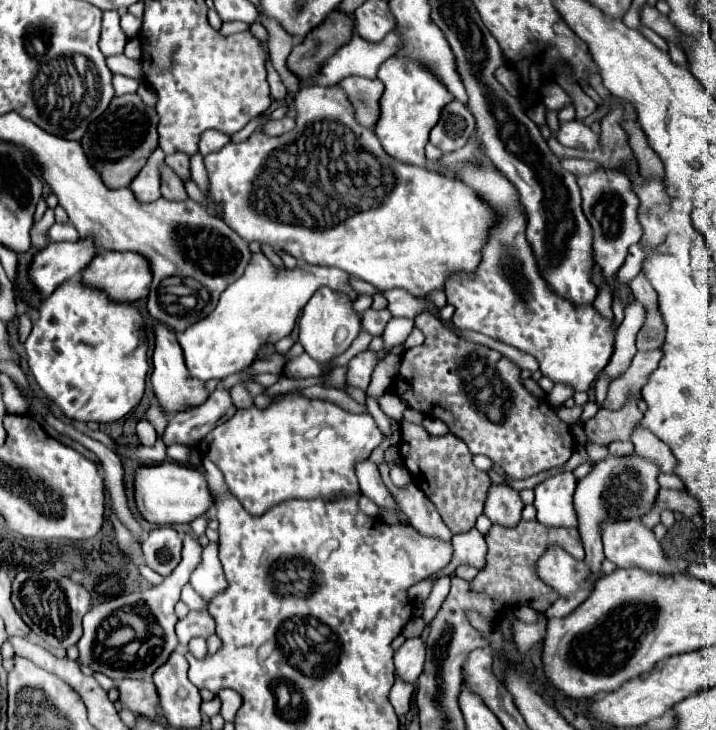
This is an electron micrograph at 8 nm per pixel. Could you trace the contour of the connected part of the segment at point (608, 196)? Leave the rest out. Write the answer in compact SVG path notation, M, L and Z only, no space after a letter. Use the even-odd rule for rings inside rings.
M600 168L590 174L578 176L578 184L582 188L582 210L592 226L594 232L594 254L596 262L604 270L604 278L612 282L612 276L618 272L618 268L624 264L624 258L628 254L628 248L636 242L640 242L644 228L638 222L638 196L632 190L630 178L624 174L618 174L610 168Z

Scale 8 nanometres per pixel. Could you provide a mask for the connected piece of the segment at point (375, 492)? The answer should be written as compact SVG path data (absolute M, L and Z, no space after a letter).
M368 460L360 462L360 464L356 466L356 476L358 476L358 482L360 482L360 492L362 492L364 496L368 496L370 500L374 500L378 506L396 510L396 512L400 514L402 524L408 524L406 516L398 510L392 494L386 490L386 486L384 486L384 482L382 482L382 478L380 478L378 468L376 468L372 462L368 462Z

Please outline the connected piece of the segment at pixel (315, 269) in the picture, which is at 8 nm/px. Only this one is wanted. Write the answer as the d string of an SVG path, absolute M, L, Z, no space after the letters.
M254 254L246 272L222 292L218 306L206 318L176 334L184 350L184 362L190 376L200 382L212 378L222 380L250 366L264 342L270 340L270 344L274 344L292 332L298 312L322 286L342 290L344 294L350 294L350 298L358 296L350 288L348 274L344 270L310 264L300 264L296 270L276 270L264 254Z

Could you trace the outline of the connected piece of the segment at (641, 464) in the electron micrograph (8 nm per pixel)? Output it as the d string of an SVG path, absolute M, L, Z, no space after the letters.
M636 452L628 456L606 456L604 460L596 462L588 476L578 480L574 492L574 508L578 514L578 530L584 542L586 558L584 562L594 570L600 572L600 564L604 560L602 552L602 524L604 522L618 522L630 518L642 518L656 506L658 496L658 464L638 456Z

